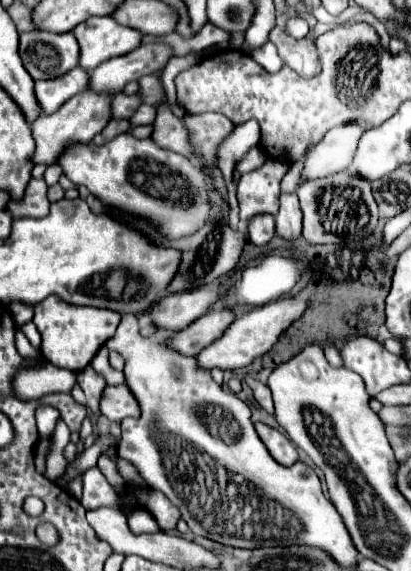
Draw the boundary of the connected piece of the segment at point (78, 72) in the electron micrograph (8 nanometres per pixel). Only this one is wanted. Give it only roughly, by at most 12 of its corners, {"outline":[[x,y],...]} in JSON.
{"outline":[[79,65],[69,73],[35,83],[43,113],[89,87]]}

